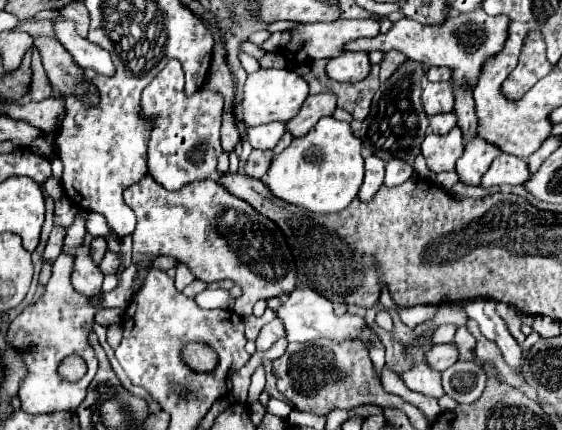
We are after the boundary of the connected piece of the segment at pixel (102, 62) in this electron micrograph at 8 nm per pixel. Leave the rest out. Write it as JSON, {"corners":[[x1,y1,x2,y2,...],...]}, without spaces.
{"corners":[[56,18,54,20,54,30,58,36,58,42,72,54,74,62,82,68,92,68,98,74,110,76,114,74,114,62,108,54,108,50,102,50,102,46,92,44,90,40,82,38,74,30,74,22,68,18]]}

